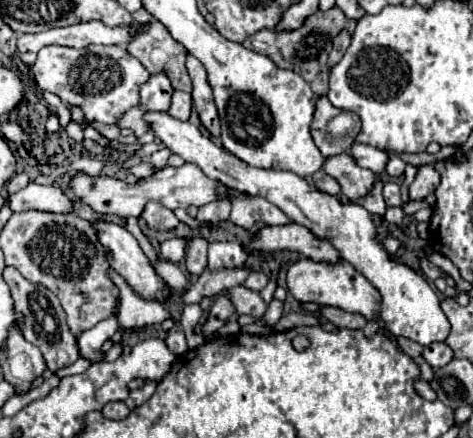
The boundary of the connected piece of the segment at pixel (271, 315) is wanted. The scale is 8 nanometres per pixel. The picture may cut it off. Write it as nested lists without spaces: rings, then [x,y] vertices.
[[[273,299],[265,311],[265,315],[259,319],[261,323],[267,323],[267,325],[275,325],[283,315],[283,301],[279,299]]]

